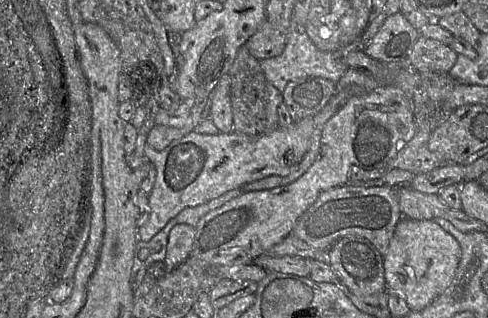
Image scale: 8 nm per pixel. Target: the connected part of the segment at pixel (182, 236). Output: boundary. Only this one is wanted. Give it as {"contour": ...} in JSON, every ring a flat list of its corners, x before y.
{"contour":[[179,224,169,234,165,265,167,272,183,264,190,256,196,229,188,224]]}

